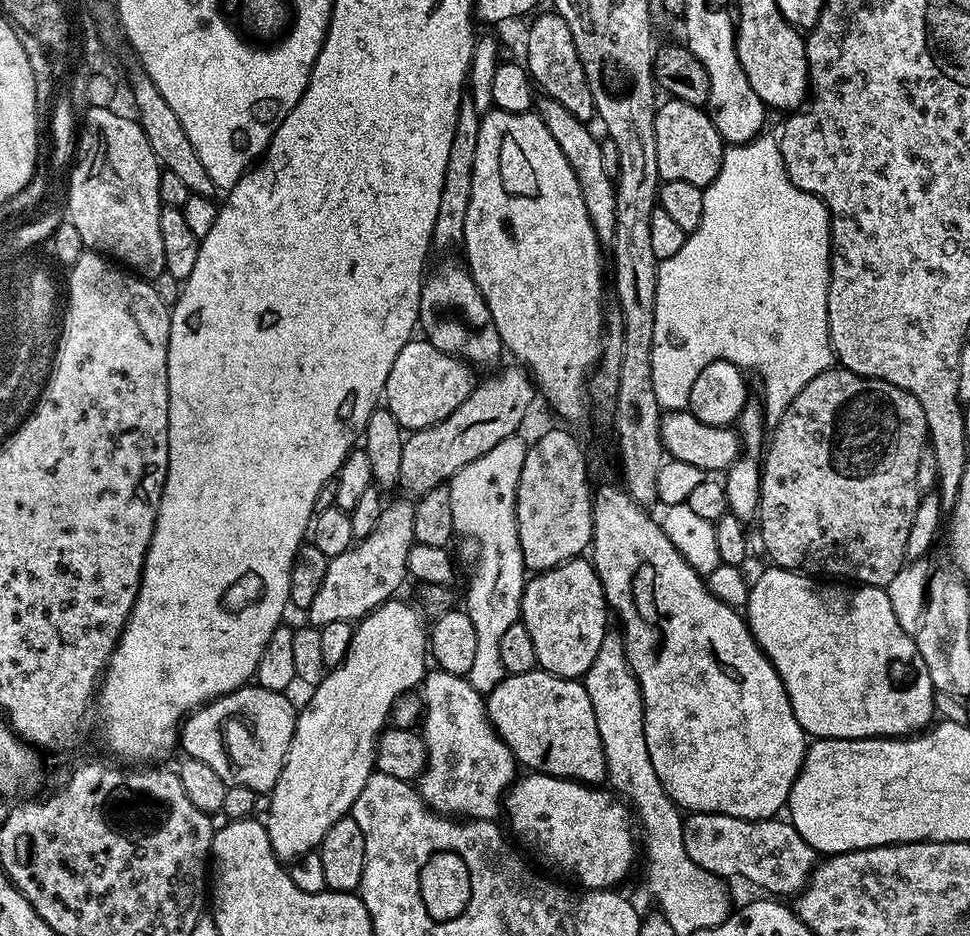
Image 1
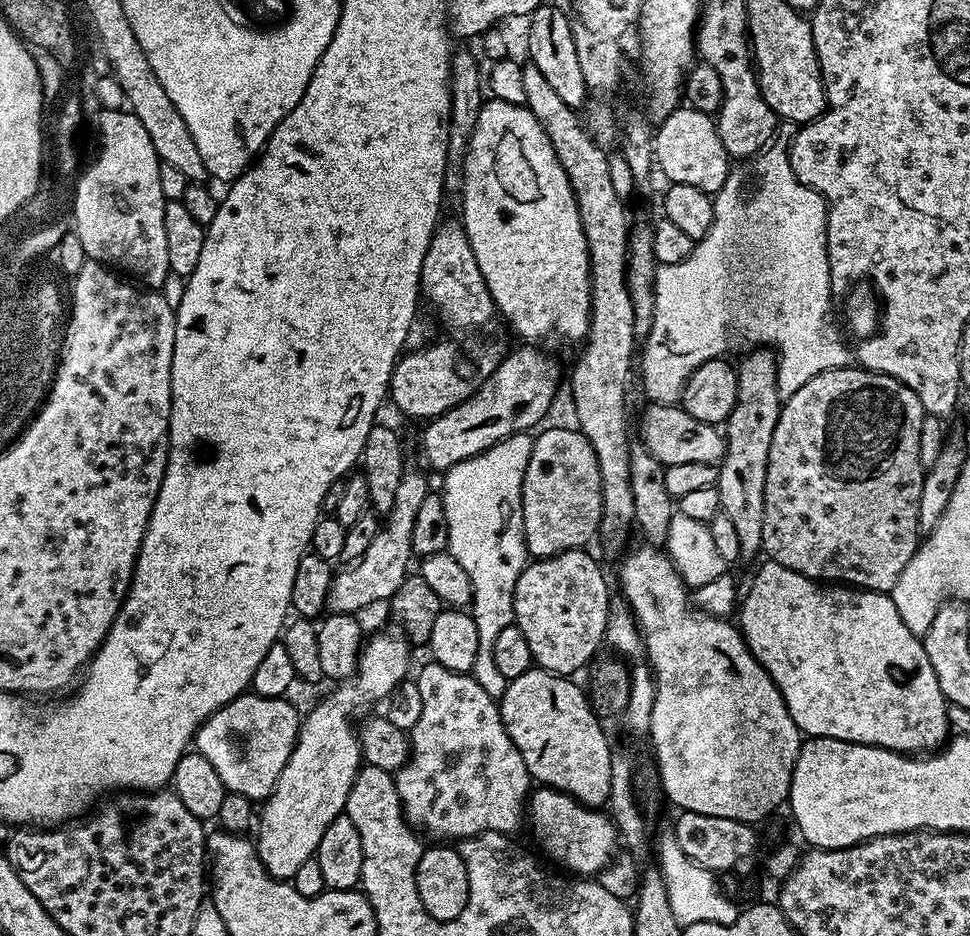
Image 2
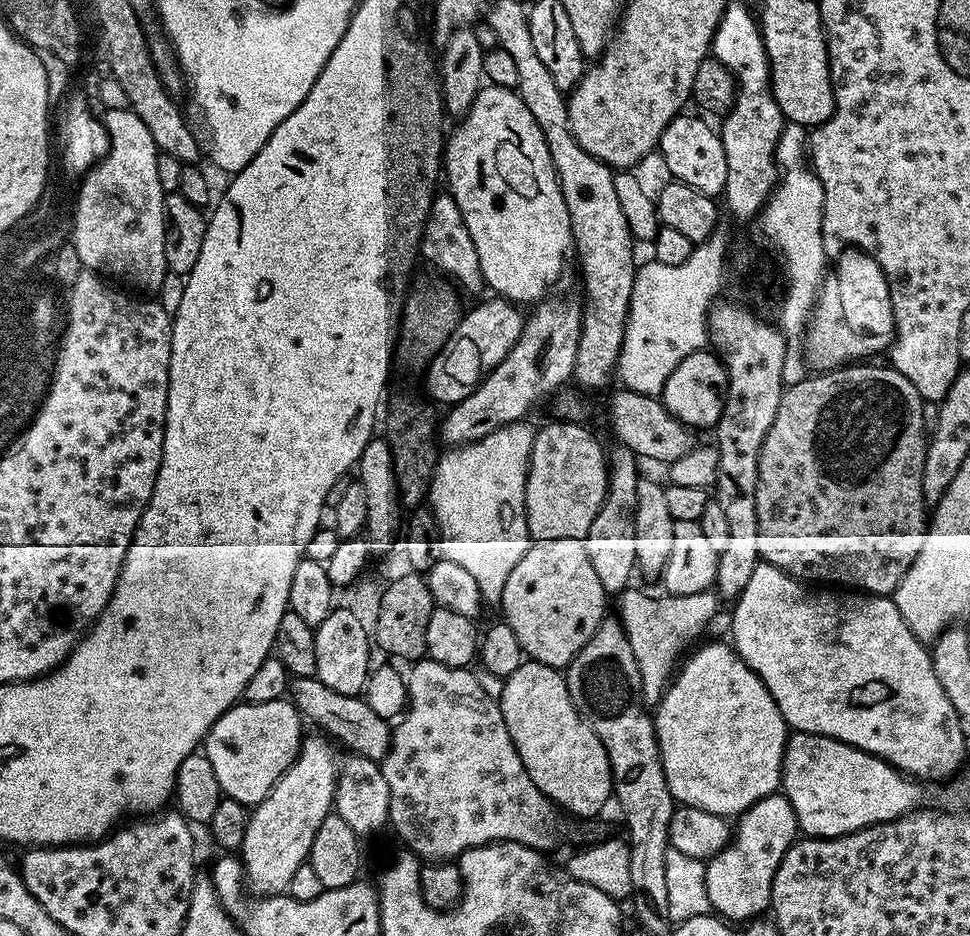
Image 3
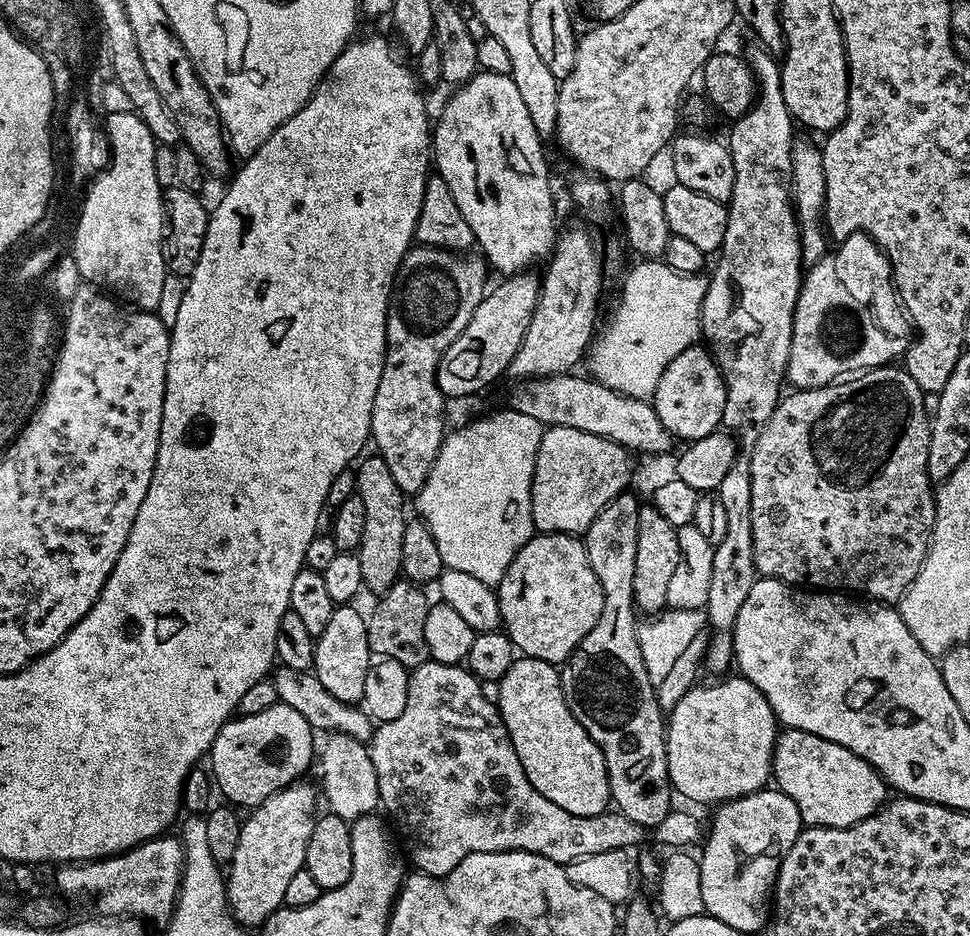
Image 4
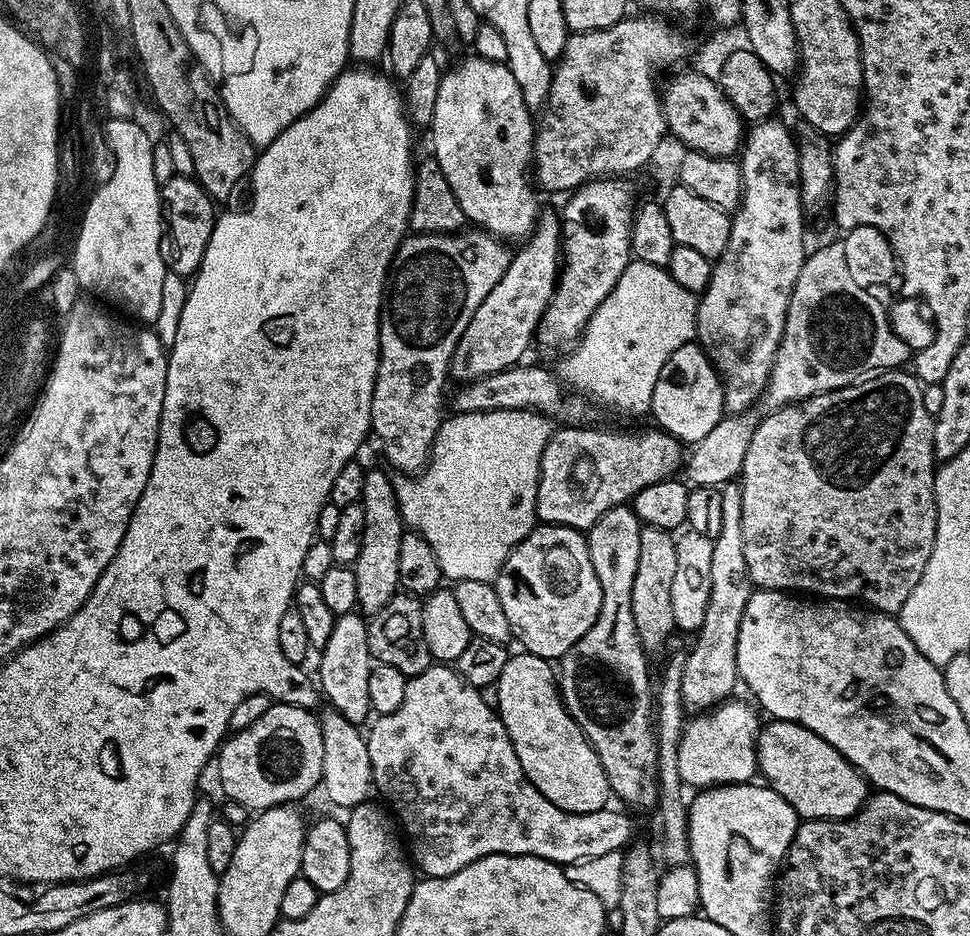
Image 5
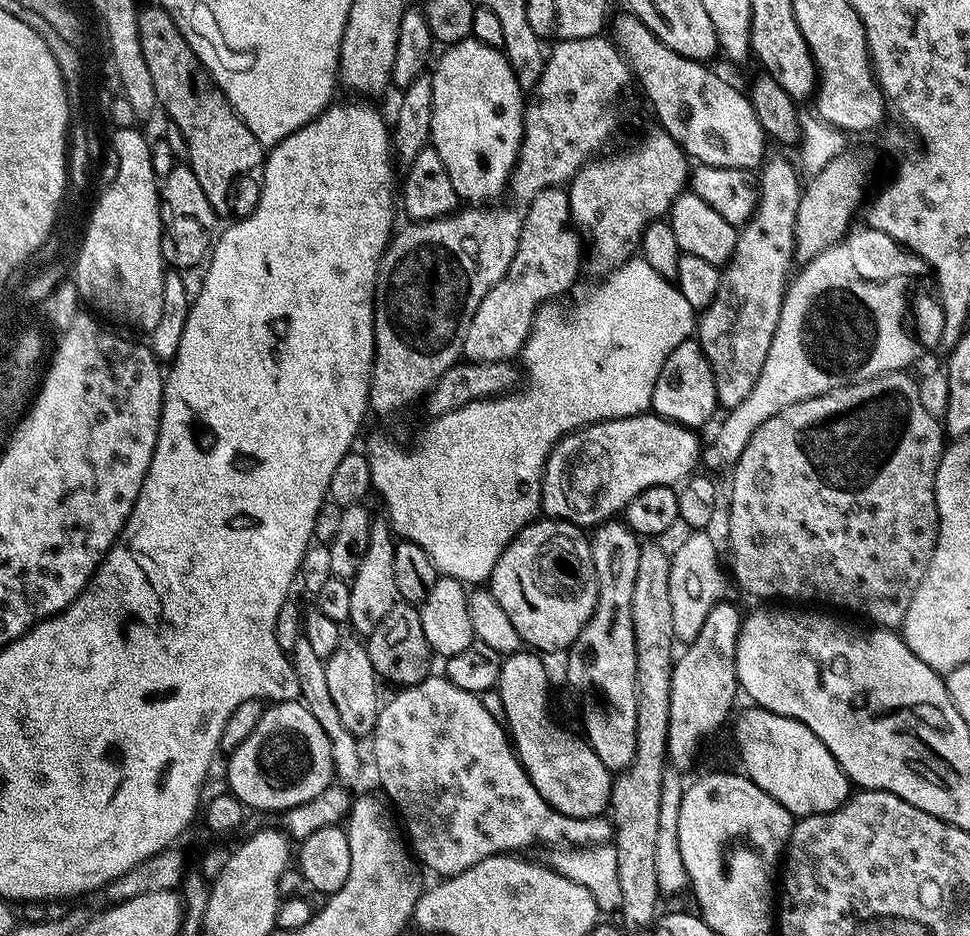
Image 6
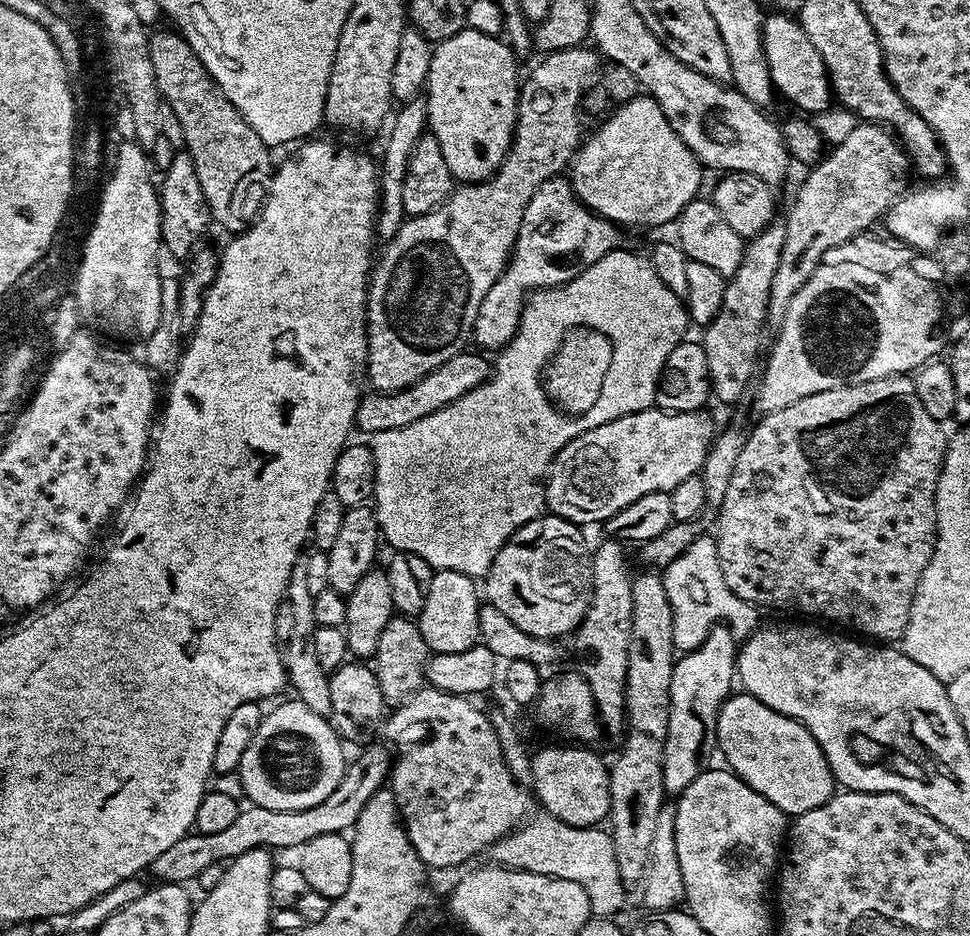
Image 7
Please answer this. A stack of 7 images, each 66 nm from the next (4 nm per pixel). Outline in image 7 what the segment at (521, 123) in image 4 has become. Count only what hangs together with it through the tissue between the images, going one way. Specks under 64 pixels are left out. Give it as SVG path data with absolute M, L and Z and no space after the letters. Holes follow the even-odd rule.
M465 26L460 32L437 43L432 50L430 74L426 85L426 103L428 110L427 127L430 135L436 139L438 146L442 146L442 158L446 158L446 166L450 166L453 181L466 184L479 184L482 180L489 180L500 168L500 163L506 158L508 147L512 145L512 135L516 129L516 101L518 99L518 76L516 80L516 60L511 47L503 39L486 34L478 34L478 30Z

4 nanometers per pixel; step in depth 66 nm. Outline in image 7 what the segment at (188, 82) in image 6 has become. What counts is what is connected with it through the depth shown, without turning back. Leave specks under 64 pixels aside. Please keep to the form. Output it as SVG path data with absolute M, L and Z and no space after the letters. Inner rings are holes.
M153 31L148 37L150 59L154 64L160 99L170 106L170 110L174 110L174 118L178 118L182 126L184 148L194 158L194 170L198 170L198 183L202 185L202 194L206 194L211 219L215 223L217 220L228 234L239 234L256 223L260 209L264 206L264 200L268 196L268 182L274 171L273 153L262 142L262 138L254 134L240 111L228 101L224 91L208 75L206 66L198 58L196 51L185 42L179 31L171 31Z

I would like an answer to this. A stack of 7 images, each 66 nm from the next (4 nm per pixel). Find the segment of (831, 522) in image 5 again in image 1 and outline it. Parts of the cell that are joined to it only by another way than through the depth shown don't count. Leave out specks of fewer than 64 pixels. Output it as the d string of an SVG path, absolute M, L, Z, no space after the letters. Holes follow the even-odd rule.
M839 366L830 367L818 374L818 378L806 382L806 386L802 386L802 394L798 394L798 398L794 398L794 402L786 406L786 414L782 414L782 418L771 429L770 439L762 456L758 532L765 542L767 559L772 559L769 561L775 567L803 572L813 578L839 578L860 586L887 589L890 581L906 563L906 537L910 535L910 522L914 522L914 510L918 510L921 498L917 487L918 458L921 457L922 448L928 443L926 414L922 414L918 398L914 398L906 390L885 380L859 376Z

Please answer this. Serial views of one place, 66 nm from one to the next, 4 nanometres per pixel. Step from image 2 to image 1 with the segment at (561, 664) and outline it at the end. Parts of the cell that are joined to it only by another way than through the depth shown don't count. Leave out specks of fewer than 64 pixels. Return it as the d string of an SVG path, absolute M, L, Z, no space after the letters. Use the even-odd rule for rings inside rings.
M587 559L568 560L549 568L547 572L537 572L525 583L522 602L520 603L520 620L530 630L534 642L534 654L543 671L561 676L567 680L583 678L590 670L594 657L598 655L598 646L602 646L602 638L610 631L608 624L610 609L604 597L604 587L598 578L595 568Z

